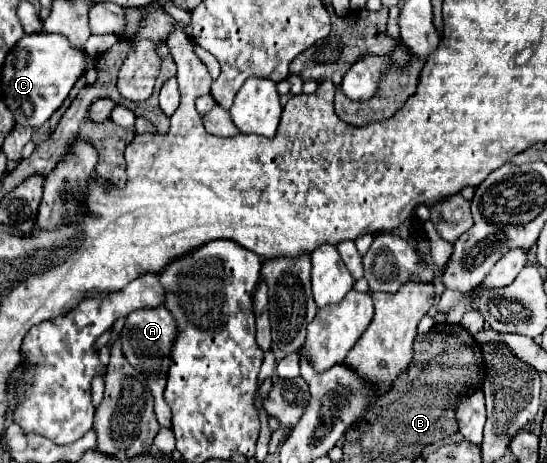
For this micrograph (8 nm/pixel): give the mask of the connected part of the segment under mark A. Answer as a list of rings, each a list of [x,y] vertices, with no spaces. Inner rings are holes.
[[[157,306],[157,308],[141,308],[137,312],[131,312],[127,316],[127,322],[125,322],[125,330],[127,334],[123,334],[123,352],[129,360],[129,364],[133,364],[133,368],[137,368],[149,388],[151,388],[151,394],[153,394],[153,400],[155,400],[155,414],[157,414],[157,422],[161,426],[171,426],[171,410],[169,410],[169,404],[165,404],[165,398],[163,398],[163,390],[165,390],[165,382],[167,382],[167,368],[169,368],[169,350],[171,350],[171,344],[175,340],[175,334],[177,334],[177,328],[173,324],[173,318],[171,314],[163,308],[163,306]]]

